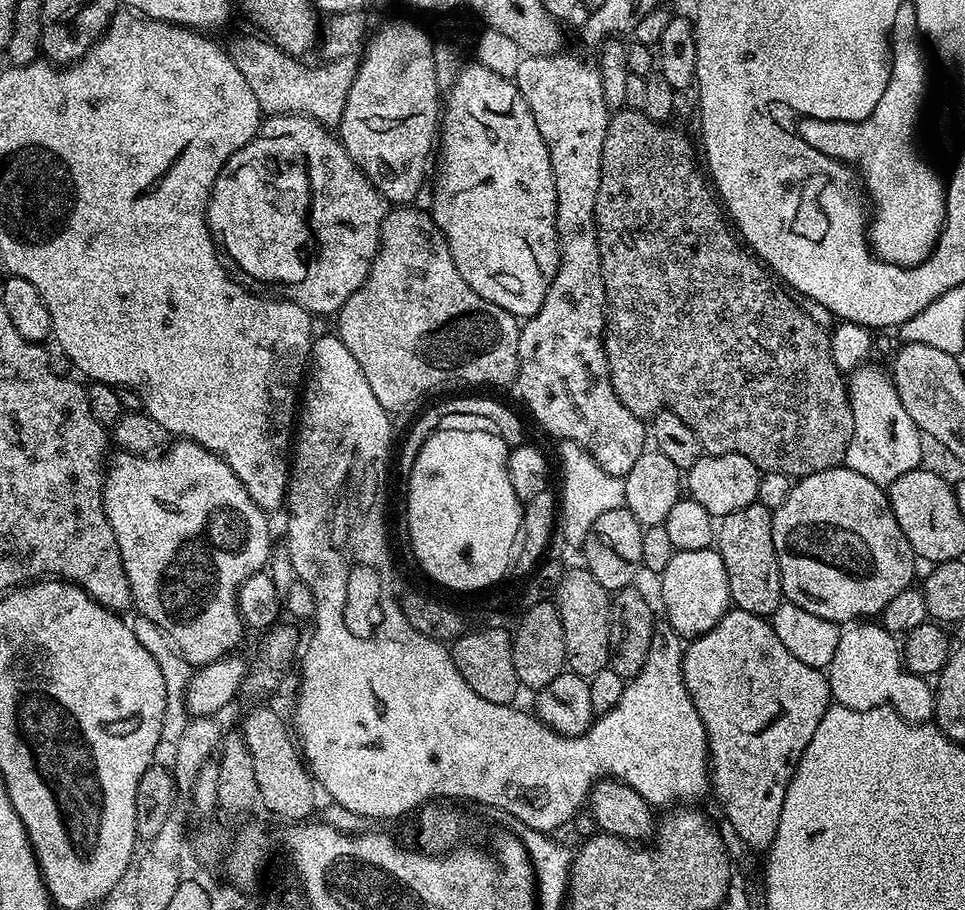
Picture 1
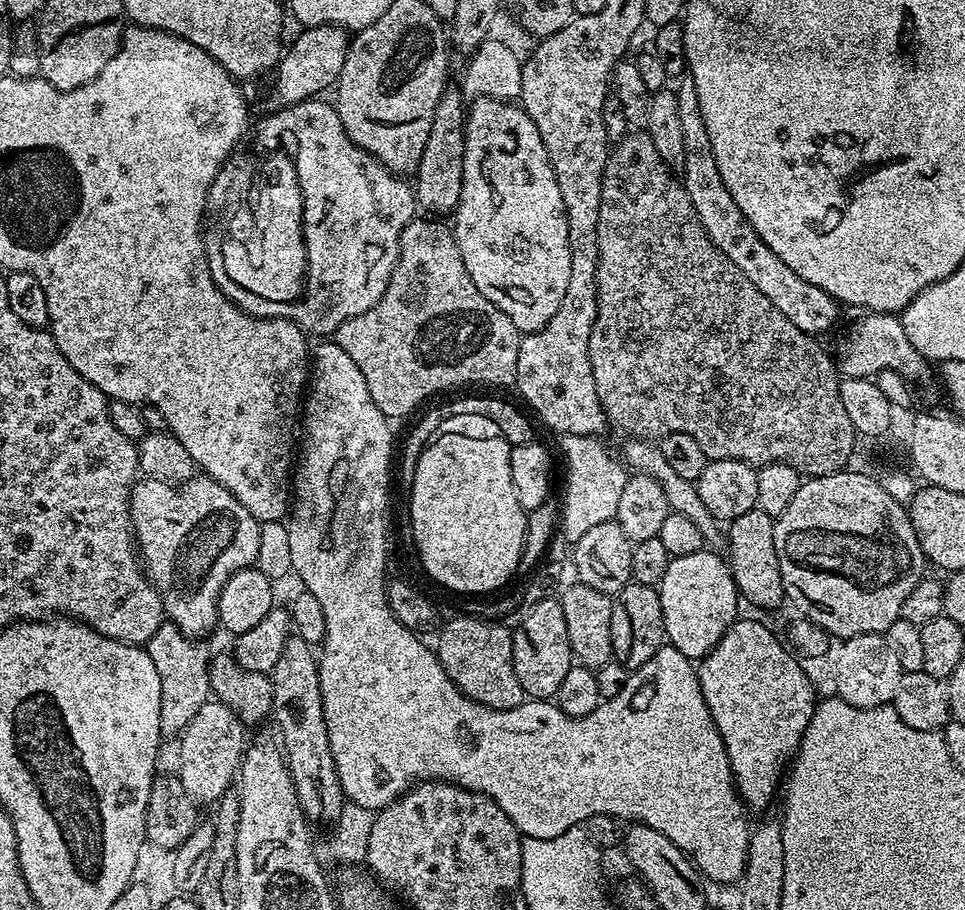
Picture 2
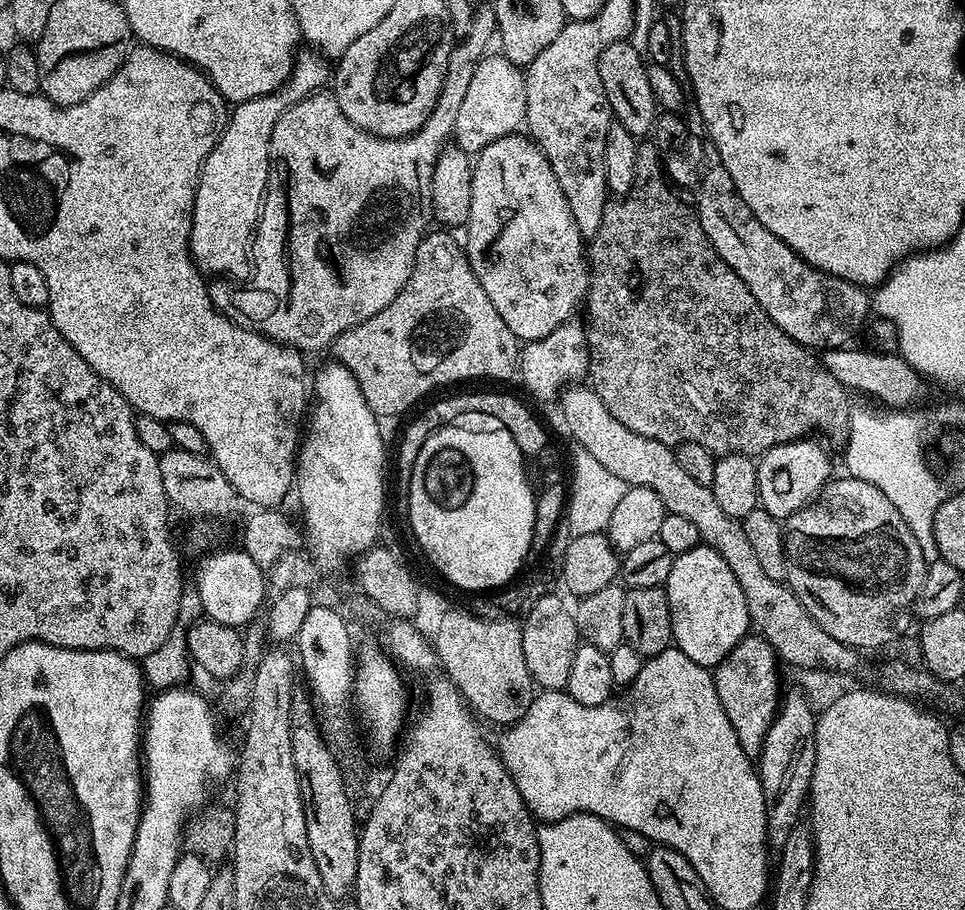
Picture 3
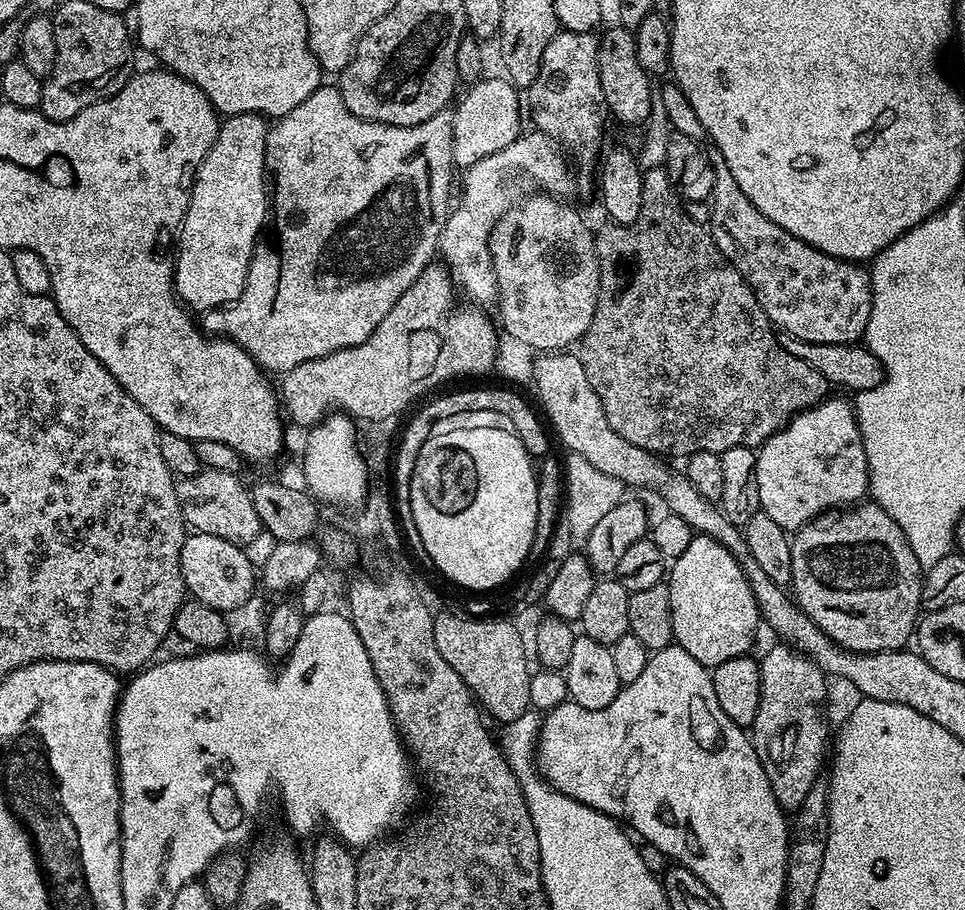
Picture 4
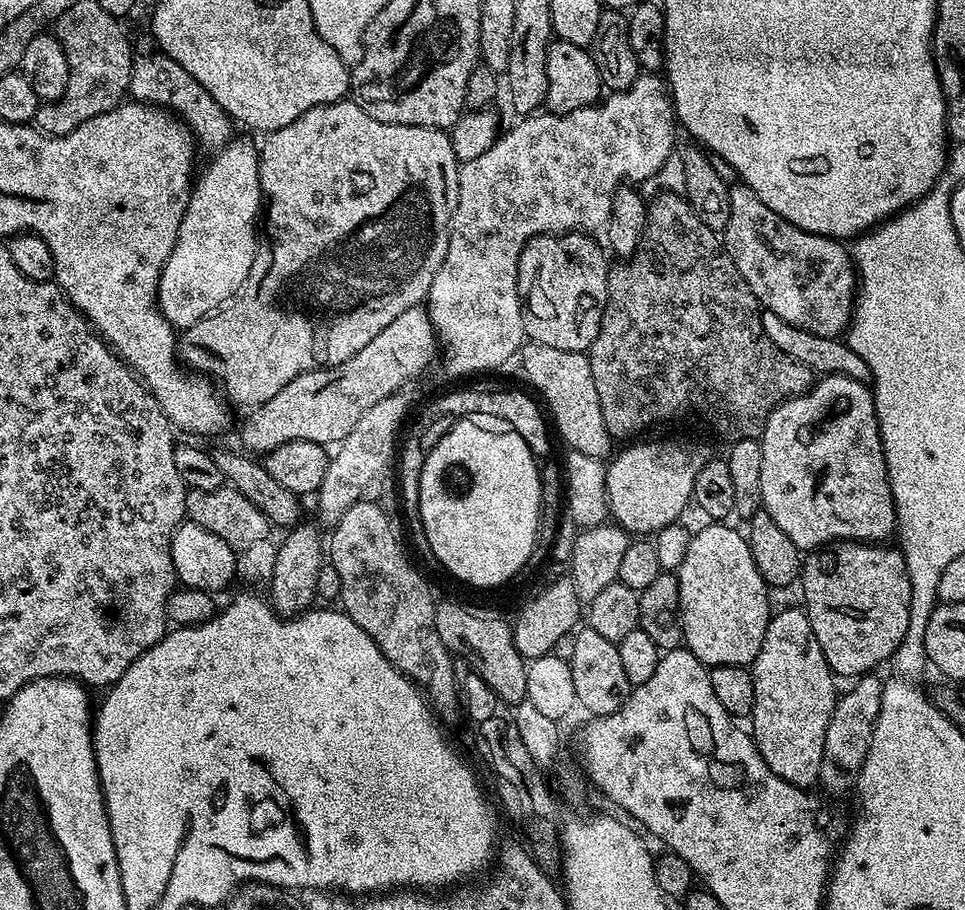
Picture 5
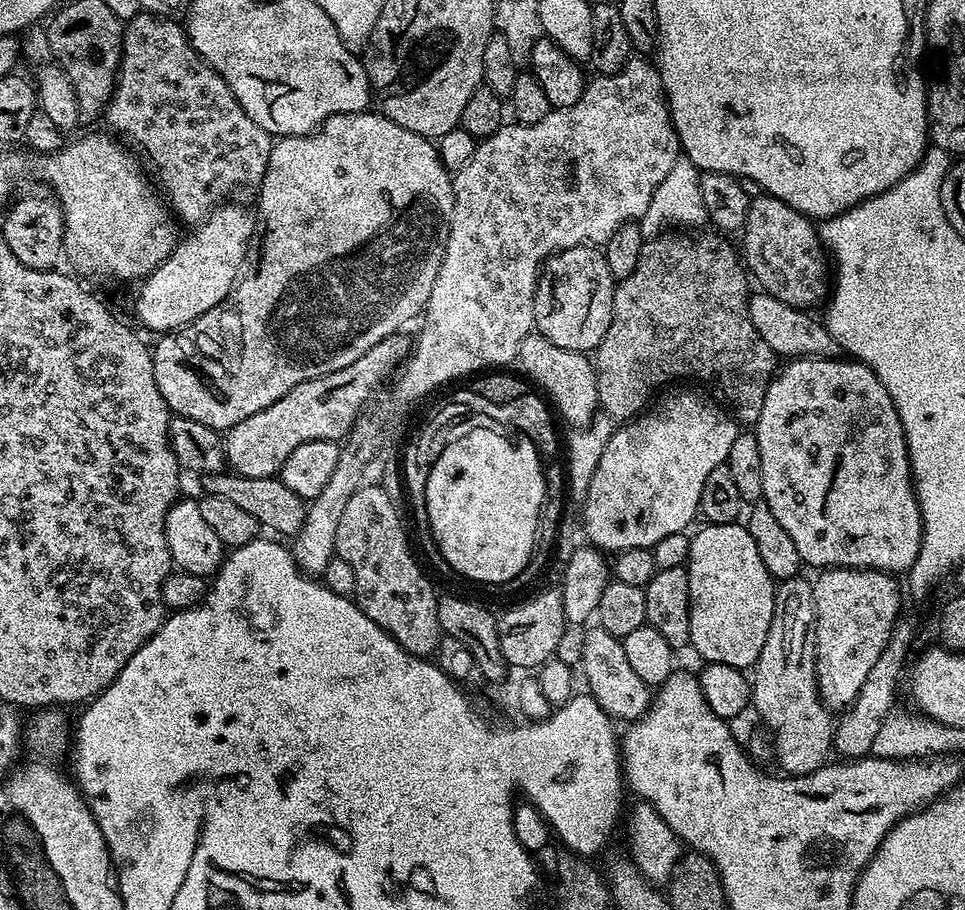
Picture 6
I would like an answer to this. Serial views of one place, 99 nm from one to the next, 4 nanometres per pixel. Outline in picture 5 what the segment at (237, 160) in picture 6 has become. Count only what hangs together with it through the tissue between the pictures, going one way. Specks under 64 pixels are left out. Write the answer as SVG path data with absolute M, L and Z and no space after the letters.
M144 34L140 41L138 39L135 41L132 49L132 69L128 92L133 101L167 108L169 112L183 120L184 125L192 132L193 141L201 149L219 150L233 139L232 117L225 114L222 106L218 106L218 102L214 102L214 98L206 92L203 86L194 78L190 78L190 74L182 70L178 62L174 62L174 58L170 58L156 45L151 35Z

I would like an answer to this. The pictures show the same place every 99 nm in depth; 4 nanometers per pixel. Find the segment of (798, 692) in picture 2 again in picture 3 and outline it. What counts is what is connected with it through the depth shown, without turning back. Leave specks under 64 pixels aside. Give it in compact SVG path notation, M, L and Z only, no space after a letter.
M759 634L745 636L734 650L714 669L714 679L718 690L718 702L722 702L722 710L726 710L726 718L730 718L730 726L734 726L734 734L738 734L738 742L742 742L742 750L753 758L759 757L760 748L764 745L766 734L772 725L782 699L780 688L780 672L776 669L778 657L764 637Z

